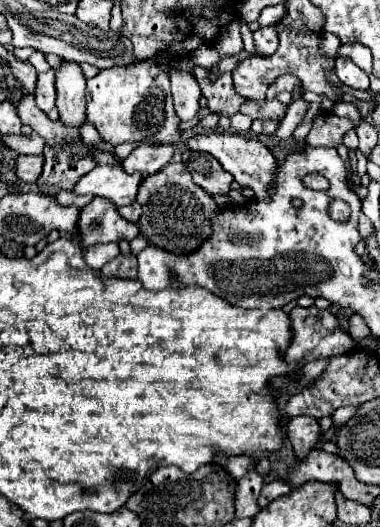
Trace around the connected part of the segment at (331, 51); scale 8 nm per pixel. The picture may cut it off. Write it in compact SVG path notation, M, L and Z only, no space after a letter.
M323 31L322 38L319 44L319 51L323 55L331 59L336 59L337 52L341 44L341 41L335 35Z

